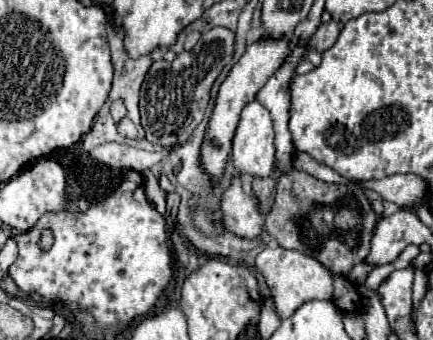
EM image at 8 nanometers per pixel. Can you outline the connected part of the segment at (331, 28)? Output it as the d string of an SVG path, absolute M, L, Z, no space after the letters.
M331 21L331 23L321 23L319 25L319 29L315 31L315 35L311 37L311 47L313 49L317 49L319 53L323 53L323 51L327 51L329 47L333 47L335 45L335 41L337 41L337 37L339 37L339 33L341 33L341 23L337 23L337 21Z

